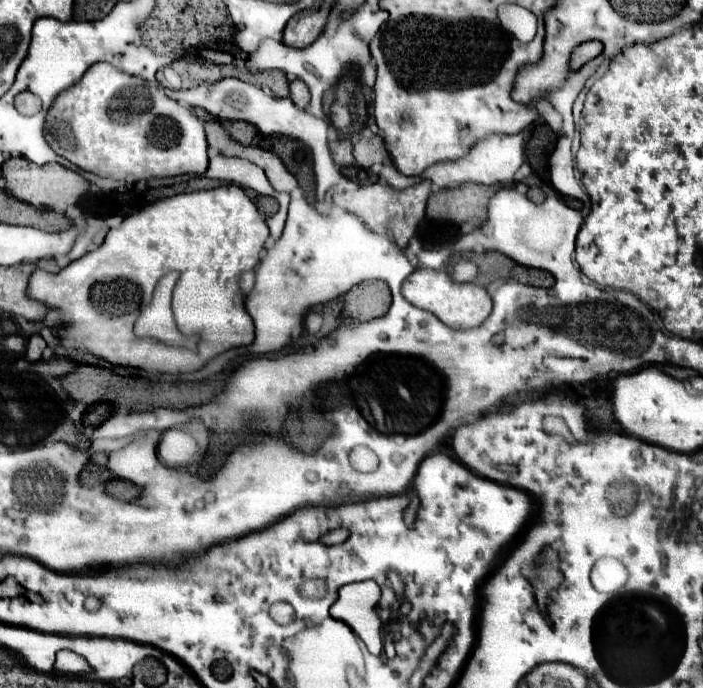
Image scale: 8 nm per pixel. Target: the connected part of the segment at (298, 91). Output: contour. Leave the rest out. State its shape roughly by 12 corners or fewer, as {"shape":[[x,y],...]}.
{"shape":[[301,79],[291,83],[291,99],[297,107],[309,105],[307,85]]}

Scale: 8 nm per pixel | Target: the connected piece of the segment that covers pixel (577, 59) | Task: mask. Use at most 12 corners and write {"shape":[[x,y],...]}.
{"shape":[[581,43],[569,57],[571,71],[579,71],[603,49],[601,43]]}

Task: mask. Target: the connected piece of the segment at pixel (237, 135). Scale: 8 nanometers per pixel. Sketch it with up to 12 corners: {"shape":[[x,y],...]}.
{"shape":[[221,121],[235,141],[251,145],[257,129],[247,121]]}

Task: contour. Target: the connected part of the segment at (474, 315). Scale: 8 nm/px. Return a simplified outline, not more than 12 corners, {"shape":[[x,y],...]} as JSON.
{"shape":[[415,269],[403,295],[447,327],[477,327],[491,311],[485,287],[447,271]]}

